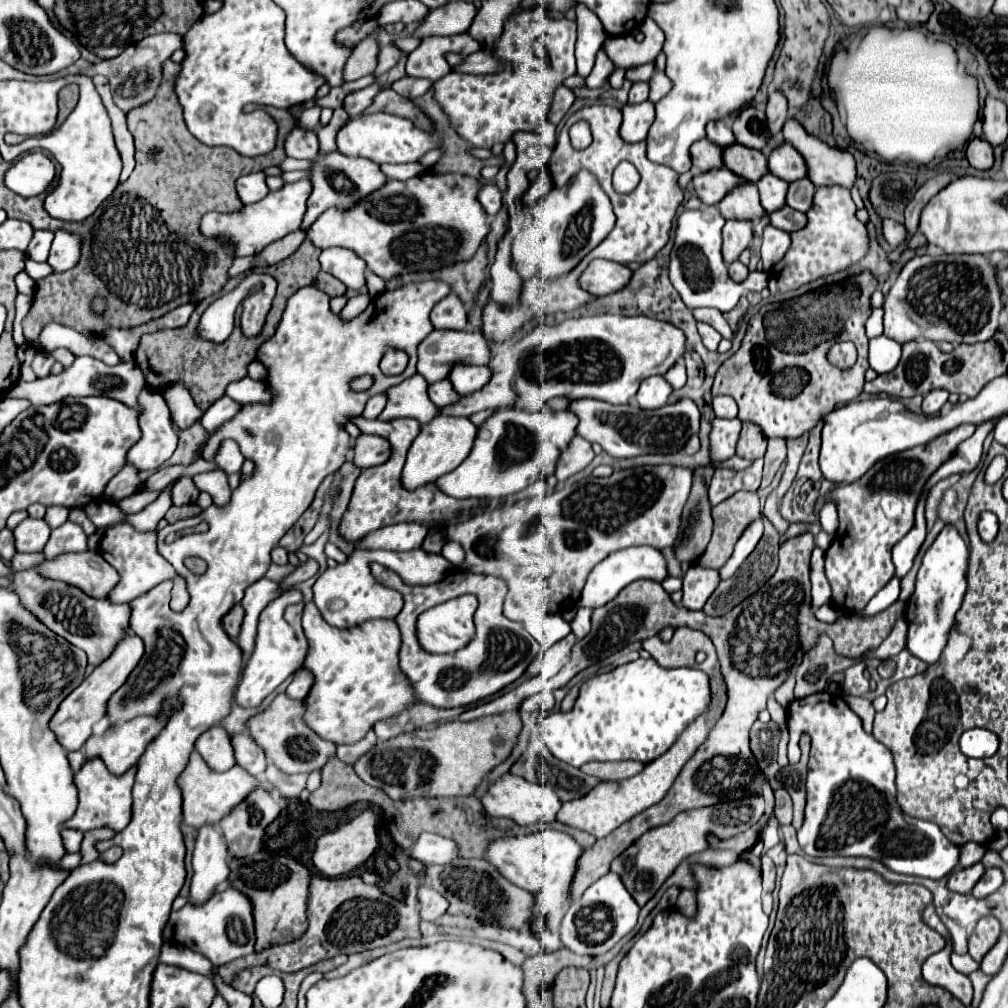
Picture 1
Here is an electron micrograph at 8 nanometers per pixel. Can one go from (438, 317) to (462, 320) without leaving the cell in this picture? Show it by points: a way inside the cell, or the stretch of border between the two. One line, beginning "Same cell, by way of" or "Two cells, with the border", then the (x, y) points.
Same cell, by way of (450, 320)

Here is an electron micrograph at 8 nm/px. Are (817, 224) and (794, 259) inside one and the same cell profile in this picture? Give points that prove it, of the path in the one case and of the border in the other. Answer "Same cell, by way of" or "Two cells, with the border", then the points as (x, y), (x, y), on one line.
Same cell, by way of (793, 258)

